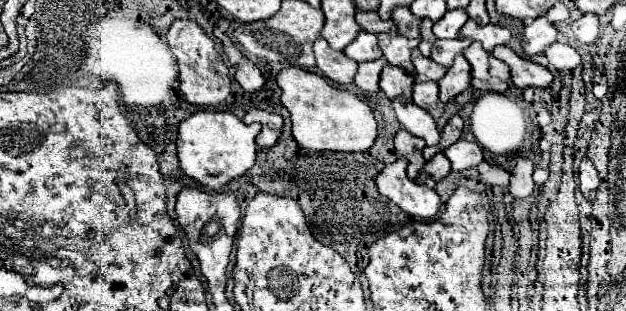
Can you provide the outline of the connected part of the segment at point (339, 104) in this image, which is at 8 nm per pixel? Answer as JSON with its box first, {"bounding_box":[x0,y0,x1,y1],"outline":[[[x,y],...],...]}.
{"bounding_box":[276,67,376,151],"outline":[[[288,67],[276,77],[282,89],[282,105],[290,111],[292,135],[298,145],[314,151],[368,151],[376,141],[376,119],[366,101],[356,93],[330,85],[322,75]]]}

